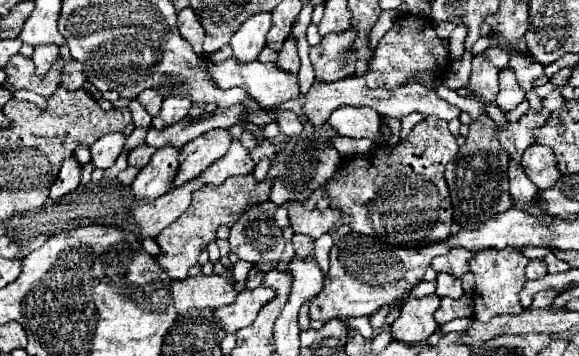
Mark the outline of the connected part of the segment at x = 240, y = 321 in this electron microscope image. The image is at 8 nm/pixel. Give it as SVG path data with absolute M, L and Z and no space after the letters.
M258 287L254 291L244 289L236 301L232 305L220 307L214 311L216 319L220 321L220 327L224 329L224 333L236 333L238 329L244 329L248 325L254 323L258 311L274 297L272 289L264 289Z

